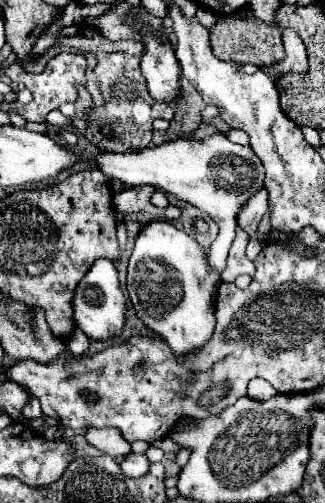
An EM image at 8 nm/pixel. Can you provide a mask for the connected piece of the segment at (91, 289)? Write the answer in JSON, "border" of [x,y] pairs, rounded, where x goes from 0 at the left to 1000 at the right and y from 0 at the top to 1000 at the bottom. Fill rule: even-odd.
{"border":[[[302,515],[234,571],[228,638],[277,674],[326,678],[326,674],[363,670],[375,662],[382,626],[388,626],[388,590],[369,579],[357,531],[332,515]]]}

